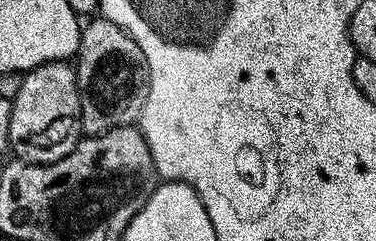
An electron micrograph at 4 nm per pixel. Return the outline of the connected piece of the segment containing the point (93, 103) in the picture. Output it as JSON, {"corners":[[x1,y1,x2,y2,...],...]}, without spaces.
{"corners":[[96,18,89,20,94,22,84,23,75,55,77,87,81,93,81,128,86,135,105,134,116,126,136,123,149,91,149,70,139,44,131,40,124,25,116,26,109,18]]}

